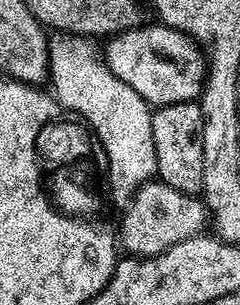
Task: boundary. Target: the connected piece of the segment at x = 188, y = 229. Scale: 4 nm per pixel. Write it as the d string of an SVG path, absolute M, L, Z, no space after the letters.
M152 181L137 189L137 193L126 204L127 212L123 215L123 239L121 235L121 247L128 256L146 257L156 255L189 237L200 234L204 230L203 226L208 226L209 212L202 198L186 195L177 189L173 189L165 182Z

